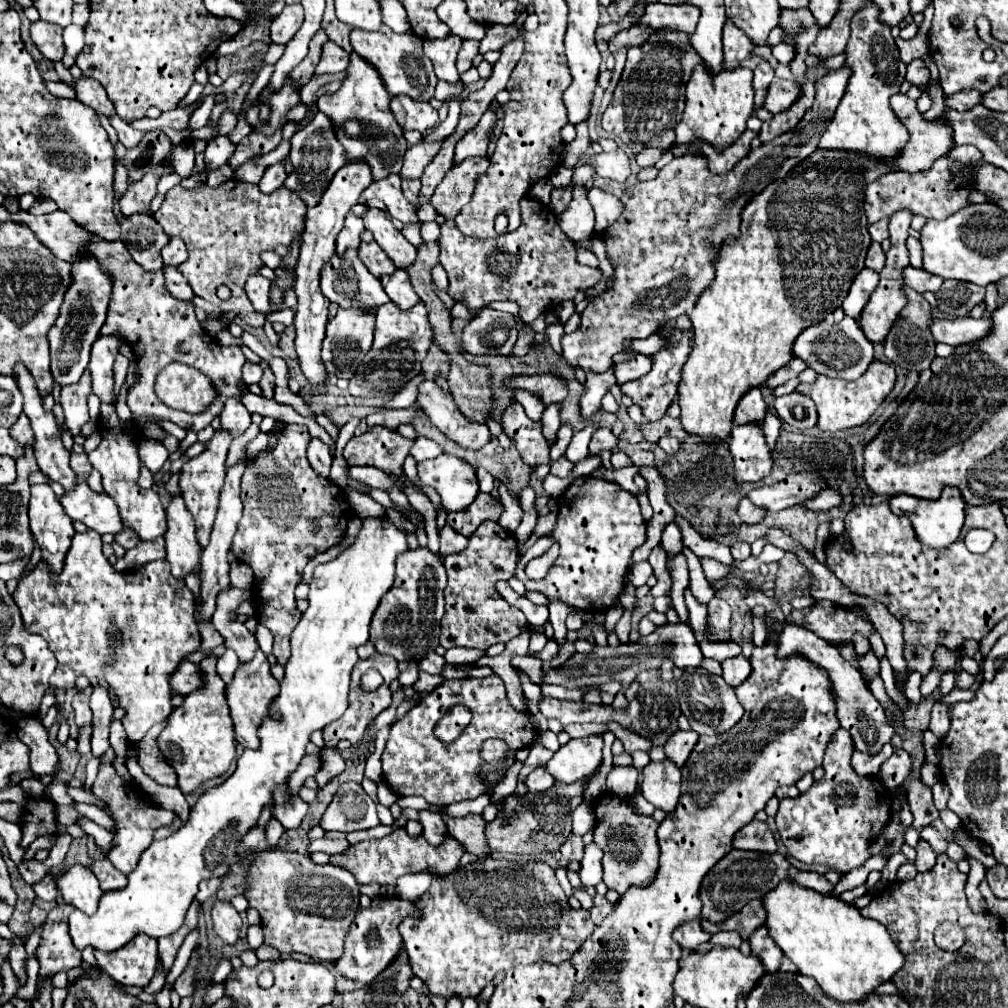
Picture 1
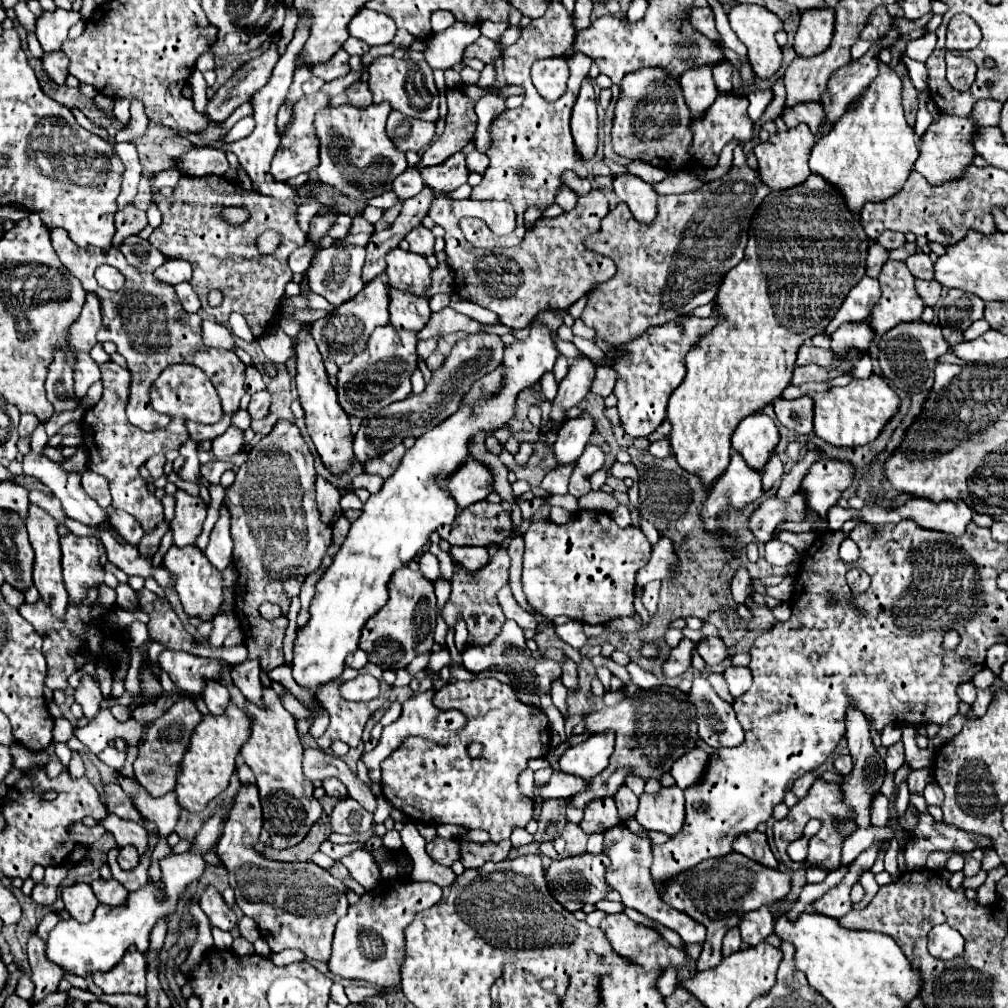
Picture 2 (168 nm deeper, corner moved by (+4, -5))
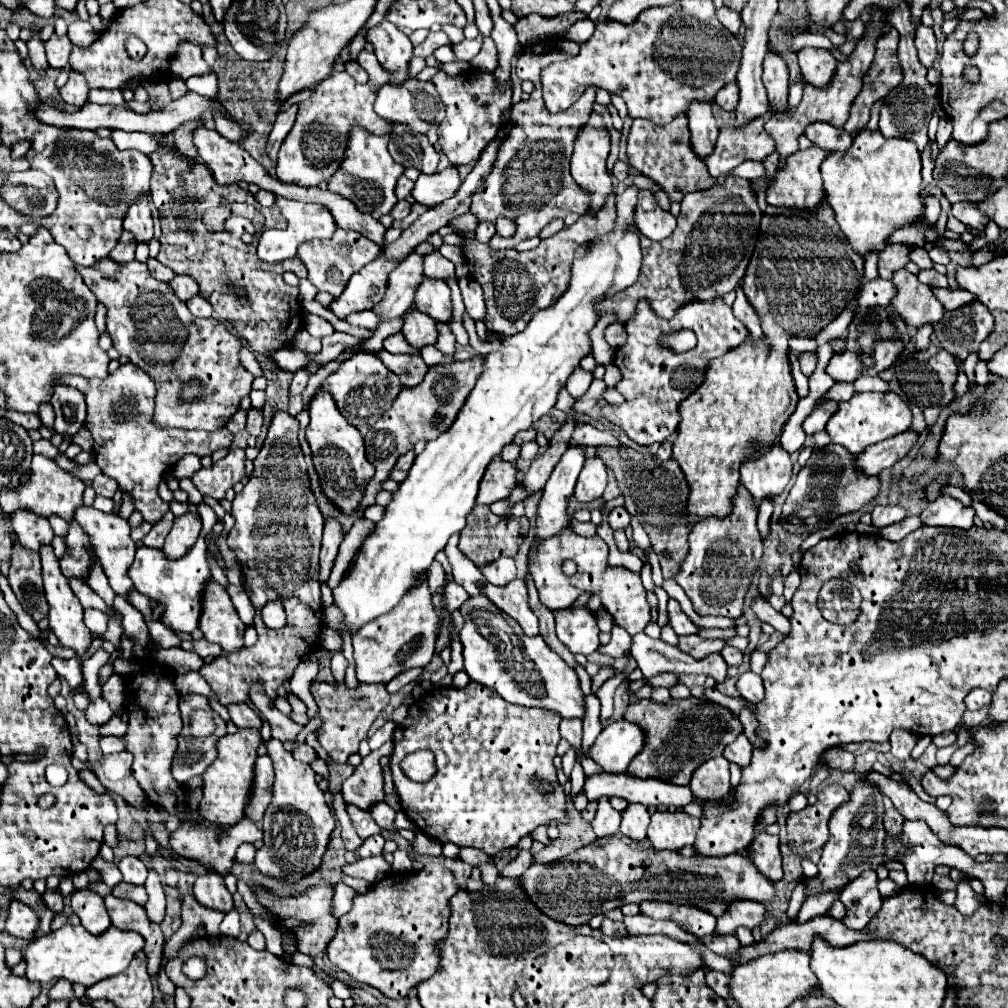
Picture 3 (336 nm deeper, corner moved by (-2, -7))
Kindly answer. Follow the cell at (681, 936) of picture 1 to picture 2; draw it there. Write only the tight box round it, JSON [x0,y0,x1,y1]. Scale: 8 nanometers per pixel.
[603,826,705,944]

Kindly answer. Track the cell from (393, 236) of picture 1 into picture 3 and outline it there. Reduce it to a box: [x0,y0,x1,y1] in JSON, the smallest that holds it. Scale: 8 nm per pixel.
[415,278,453,322]

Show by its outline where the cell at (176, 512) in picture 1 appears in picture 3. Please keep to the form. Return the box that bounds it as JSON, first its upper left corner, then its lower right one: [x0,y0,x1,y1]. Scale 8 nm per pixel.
[199,580,247,654]

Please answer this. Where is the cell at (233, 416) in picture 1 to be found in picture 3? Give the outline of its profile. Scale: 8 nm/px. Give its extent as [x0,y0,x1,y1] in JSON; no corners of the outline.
[191,448,245,500]

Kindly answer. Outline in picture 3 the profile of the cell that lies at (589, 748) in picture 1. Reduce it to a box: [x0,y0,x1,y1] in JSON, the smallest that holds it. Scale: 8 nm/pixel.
[589,722,645,772]

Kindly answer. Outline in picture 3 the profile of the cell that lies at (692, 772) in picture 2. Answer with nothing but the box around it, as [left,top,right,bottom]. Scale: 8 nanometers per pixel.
[689,756,731,800]

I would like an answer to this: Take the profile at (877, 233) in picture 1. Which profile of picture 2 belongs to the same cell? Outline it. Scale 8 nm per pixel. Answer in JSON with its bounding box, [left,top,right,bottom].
[877,230,905,248]

